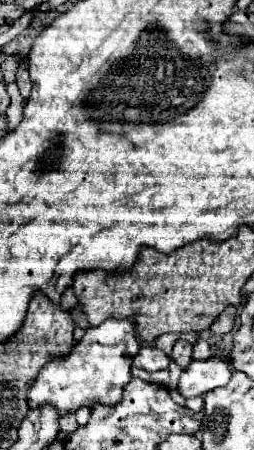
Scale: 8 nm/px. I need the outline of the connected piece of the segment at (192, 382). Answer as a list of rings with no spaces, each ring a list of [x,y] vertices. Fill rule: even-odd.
[[[220,351],[208,359],[194,359],[188,369],[184,369],[180,383],[178,383],[178,391],[184,397],[196,397],[196,395],[204,395],[210,389],[222,387],[230,381],[230,375],[234,373],[232,361],[228,351]]]

